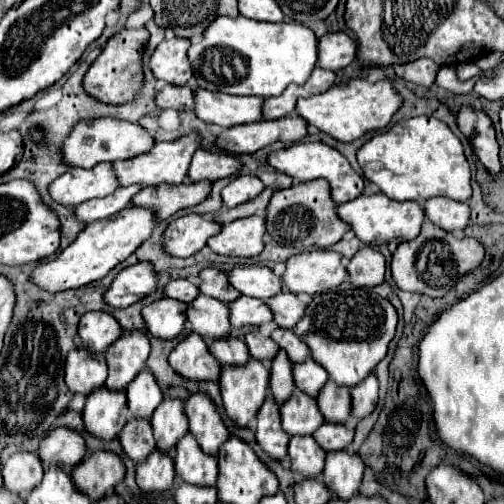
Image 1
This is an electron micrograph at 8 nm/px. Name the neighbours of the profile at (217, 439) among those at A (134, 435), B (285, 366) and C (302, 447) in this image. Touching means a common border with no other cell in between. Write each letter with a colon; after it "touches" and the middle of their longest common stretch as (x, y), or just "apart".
A: apart
B: apart
C: apart

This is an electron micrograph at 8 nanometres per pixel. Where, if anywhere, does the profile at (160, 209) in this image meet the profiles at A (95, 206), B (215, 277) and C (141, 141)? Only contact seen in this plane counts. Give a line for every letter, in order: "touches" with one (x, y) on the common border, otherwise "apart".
A: touches (135, 195)
B: apart
C: apart

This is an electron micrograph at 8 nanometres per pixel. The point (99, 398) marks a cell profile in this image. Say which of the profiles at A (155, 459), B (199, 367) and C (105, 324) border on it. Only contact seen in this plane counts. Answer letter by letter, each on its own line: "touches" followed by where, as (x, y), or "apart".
A: apart
B: apart
C: apart

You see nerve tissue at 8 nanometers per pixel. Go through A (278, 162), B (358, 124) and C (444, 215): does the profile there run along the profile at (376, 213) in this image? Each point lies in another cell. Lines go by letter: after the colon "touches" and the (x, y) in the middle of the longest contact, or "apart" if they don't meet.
A: touches (351, 199)
B: apart
C: touches (424, 212)

